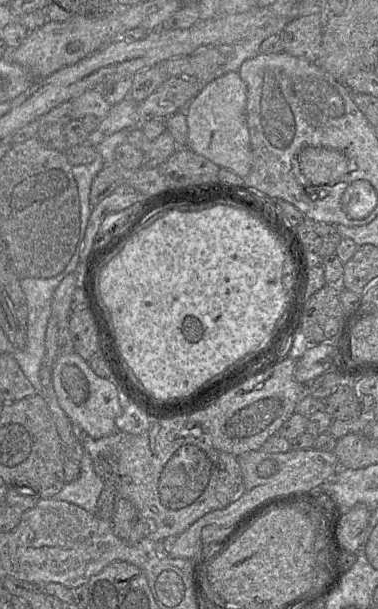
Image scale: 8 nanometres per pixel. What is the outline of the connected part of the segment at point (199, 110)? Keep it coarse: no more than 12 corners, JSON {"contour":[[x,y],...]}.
{"contour":[[238,72],[186,106],[186,148],[245,178],[247,86]]}

